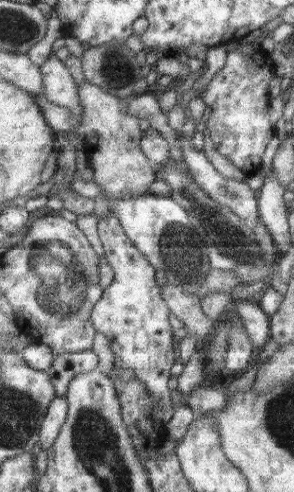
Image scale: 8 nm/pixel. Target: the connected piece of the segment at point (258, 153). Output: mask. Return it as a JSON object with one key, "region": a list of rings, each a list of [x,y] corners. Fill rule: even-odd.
{"region":[[[242,44],[229,52],[226,66],[208,84],[205,93],[206,104],[213,108],[208,128],[217,150],[250,173],[261,168],[268,146],[277,134],[270,116],[270,84],[276,78],[276,66],[261,44]]]}

